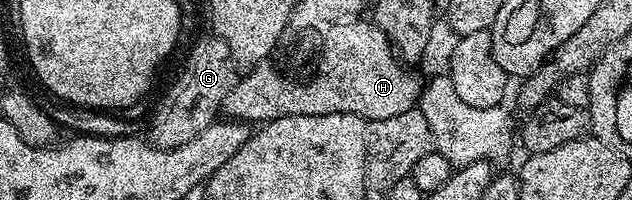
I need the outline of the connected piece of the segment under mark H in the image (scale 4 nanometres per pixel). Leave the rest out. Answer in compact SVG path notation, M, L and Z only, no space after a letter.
M373 21L352 23L341 22L338 32L333 34L332 45L326 46L322 75L318 75L310 87L294 87L294 83L286 83L286 75L278 71L273 63L263 61L249 68L243 74L246 76L235 82L232 93L228 93L222 103L222 111L230 114L227 116L231 120L261 125L285 115L352 113L373 121L400 117L400 113L415 110L419 106L423 80L405 71L407 68L396 54L390 38Z

